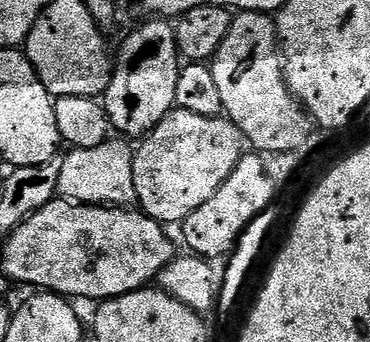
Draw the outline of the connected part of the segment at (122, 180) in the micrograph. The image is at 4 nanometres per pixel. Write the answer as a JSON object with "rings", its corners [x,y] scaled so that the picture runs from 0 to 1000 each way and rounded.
{"rings":[[[295,404],[276,427],[195,433],[186,456],[170,459],[168,509],[157,520],[157,564],[170,582],[205,596],[278,596],[284,602],[346,602],[368,582],[362,556],[362,433],[343,406]]]}

